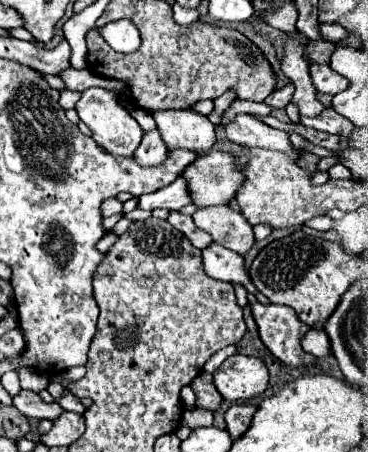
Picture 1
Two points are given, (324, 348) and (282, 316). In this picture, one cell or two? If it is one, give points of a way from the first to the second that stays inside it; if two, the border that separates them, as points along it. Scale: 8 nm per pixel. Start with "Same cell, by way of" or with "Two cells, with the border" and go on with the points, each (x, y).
Two cells, with the border (311, 328), (304, 335), (304, 337), (302, 337), (301, 344), (302, 349), (304, 349), (306, 353), (311, 353), (315, 358)

